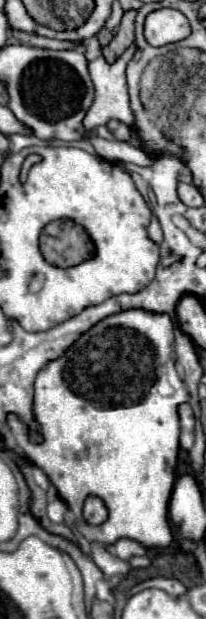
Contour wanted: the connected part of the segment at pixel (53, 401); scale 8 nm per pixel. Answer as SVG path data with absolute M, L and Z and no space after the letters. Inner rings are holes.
M130 309L124 313L116 313L106 317L104 321L96 323L90 331L86 331L68 351L66 355L62 355L58 361L50 361L36 377L34 383L34 417L42 427L42 437L44 441L36 447L24 447L24 453L28 455L28 459L38 465L48 479L52 481L52 485L58 489L60 497L68 503L70 511L76 517L76 527L78 531L88 539L88 541L98 541L98 543L106 543L106 545L114 545L118 539L132 539L138 541L144 547L168 547L174 541L174 531L172 531L172 523L168 517L168 503L170 503L170 495L174 489L174 481L176 481L176 461L178 461L178 435L180 435L180 417L178 417L178 407L186 401L190 401L190 393L186 393L184 381L178 377L174 363L170 361L172 355L172 343L174 343L174 333L172 333L172 321L166 315L156 315L156 313L146 313L142 309ZM88 495L94 495L98 499L104 501L106 509L108 509L108 519L102 525L90 525L84 521L82 517L82 505L86 501Z

